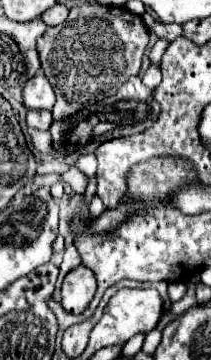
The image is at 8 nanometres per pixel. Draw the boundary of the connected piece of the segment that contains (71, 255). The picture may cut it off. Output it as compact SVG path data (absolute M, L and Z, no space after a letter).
M68 243L66 245L66 251L64 251L64 259L62 259L62 265L60 265L60 279L58 279L58 285L60 285L60 281L62 281L62 277L68 273L68 271L72 271L76 265L80 265L82 261L80 261L80 255L78 255L78 251L74 249L74 245L72 243Z

